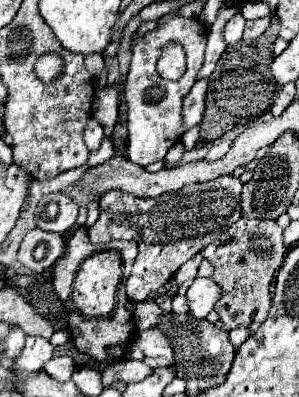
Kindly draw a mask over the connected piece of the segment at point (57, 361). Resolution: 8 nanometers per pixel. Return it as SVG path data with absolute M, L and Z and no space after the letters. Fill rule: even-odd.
M57 356L57 358L51 358L45 368L43 368L51 378L55 376L57 380L71 380L71 374L75 372L75 364L69 356Z

